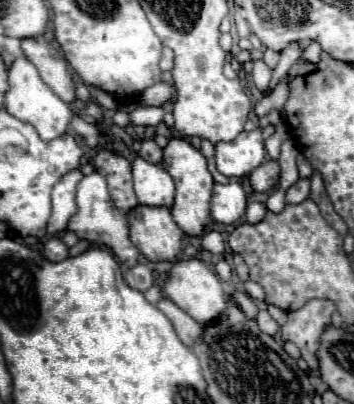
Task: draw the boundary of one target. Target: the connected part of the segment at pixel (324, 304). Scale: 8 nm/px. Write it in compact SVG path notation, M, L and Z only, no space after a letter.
M311 299L305 307L297 311L289 311L287 323L281 327L283 341L293 341L299 349L303 359L307 361L309 369L317 369L315 351L319 347L321 331L331 323L331 313L335 305L325 299Z

